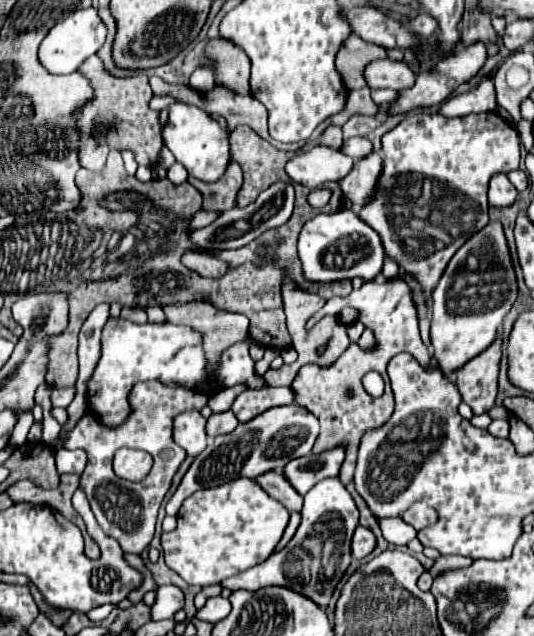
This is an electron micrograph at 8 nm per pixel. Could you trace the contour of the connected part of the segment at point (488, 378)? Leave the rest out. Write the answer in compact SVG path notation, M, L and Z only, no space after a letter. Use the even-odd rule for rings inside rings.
M494 341L484 353L468 361L456 371L456 385L462 401L470 405L474 415L482 415L496 403L498 393L498 363L502 357L500 341Z

